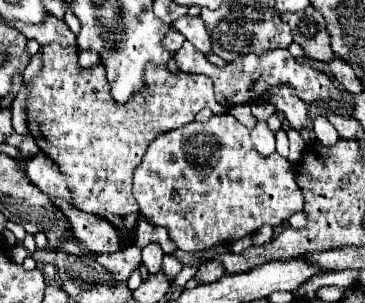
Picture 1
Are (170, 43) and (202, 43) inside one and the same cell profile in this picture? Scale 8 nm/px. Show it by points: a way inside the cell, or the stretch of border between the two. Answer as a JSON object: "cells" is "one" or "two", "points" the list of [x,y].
{"cells":"two","points":[[171,28],[173,28],[173,30],[176,30],[178,33],[181,33],[187,40]]}

